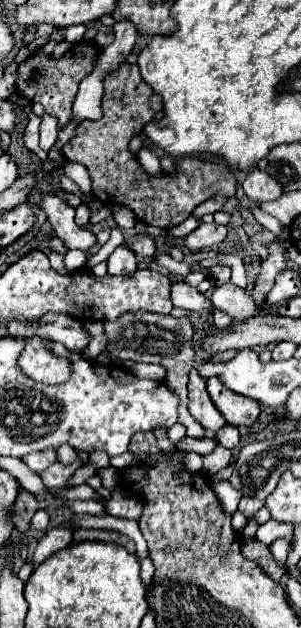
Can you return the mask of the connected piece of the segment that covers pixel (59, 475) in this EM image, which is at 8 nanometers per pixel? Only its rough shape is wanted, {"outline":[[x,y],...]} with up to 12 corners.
{"outline":[[50,465],[40,477],[48,489],[68,489],[76,465]]}

